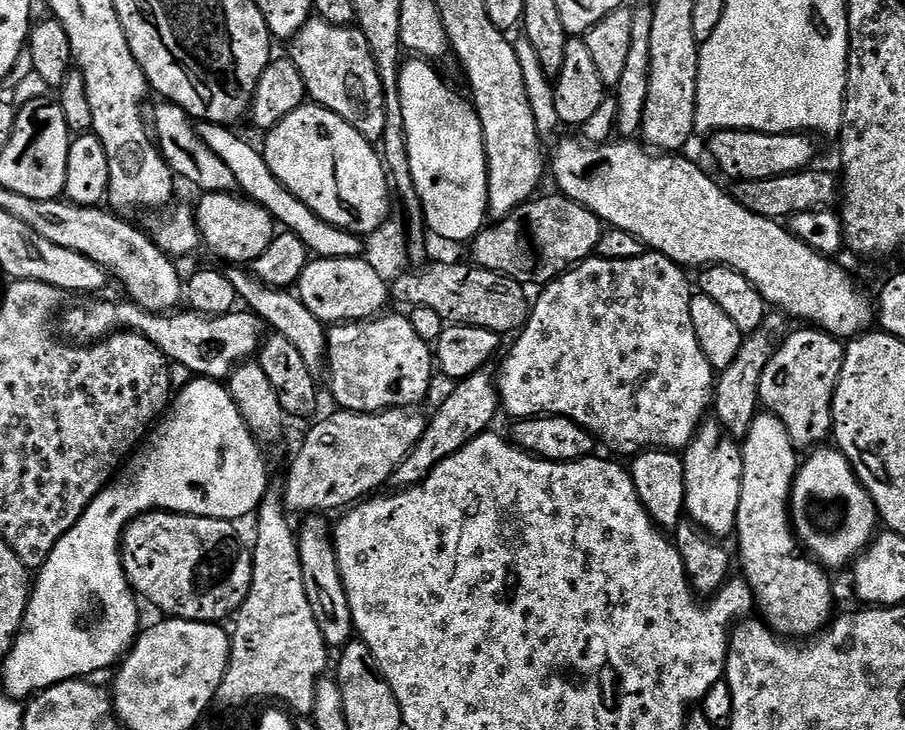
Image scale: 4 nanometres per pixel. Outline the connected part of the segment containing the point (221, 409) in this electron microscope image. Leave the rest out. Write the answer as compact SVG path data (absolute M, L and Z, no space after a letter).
M193 378L185 388L179 389L163 419L149 431L110 486L93 498L82 518L57 542L50 558L35 573L24 621L10 654L2 661L3 691L12 699L24 702L64 680L92 678L95 672L115 669L142 631L141 605L128 583L120 558L120 541L128 523L153 510L233 522L240 522L243 516L251 517L270 487L268 460L263 450L261 441L242 418L234 398L221 381Z

